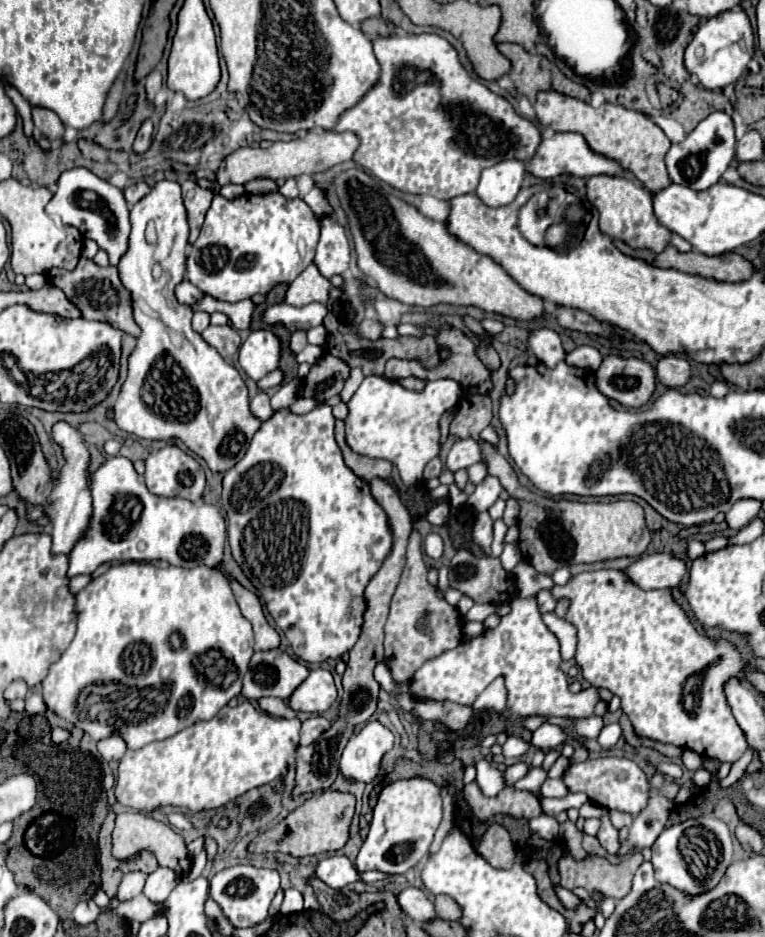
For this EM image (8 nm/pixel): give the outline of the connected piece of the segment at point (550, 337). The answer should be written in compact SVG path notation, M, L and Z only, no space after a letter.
M533 329L529 331L529 347L535 357L549 367L555 367L565 359L565 351L561 347L561 339L553 329Z

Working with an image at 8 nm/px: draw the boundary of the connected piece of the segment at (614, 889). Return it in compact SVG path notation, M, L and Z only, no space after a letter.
M565 855L559 861L561 887L569 891L575 887L583 887L589 893L599 891L603 897L623 899L631 891L631 877L635 875L635 869L639 865L641 865L641 855L623 859L619 867L615 867L607 859L593 855L589 855L583 861L575 861L569 855Z

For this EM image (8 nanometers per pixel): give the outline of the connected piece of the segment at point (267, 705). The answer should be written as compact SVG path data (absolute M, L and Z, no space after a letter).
M263 697L257 701L259 707L269 713L271 717L285 717L285 719L293 719L297 717L297 711L293 711L283 699L277 699L277 697Z

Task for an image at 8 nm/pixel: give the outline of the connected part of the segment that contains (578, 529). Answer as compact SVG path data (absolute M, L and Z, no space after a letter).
M479 441L487 473L495 475L505 491L519 501L519 551L539 573L551 575L559 567L575 563L595 563L615 557L639 557L649 541L651 533L645 525L643 507L635 501L613 503L581 503L581 501L551 501L519 485L509 461L497 453L487 441Z

